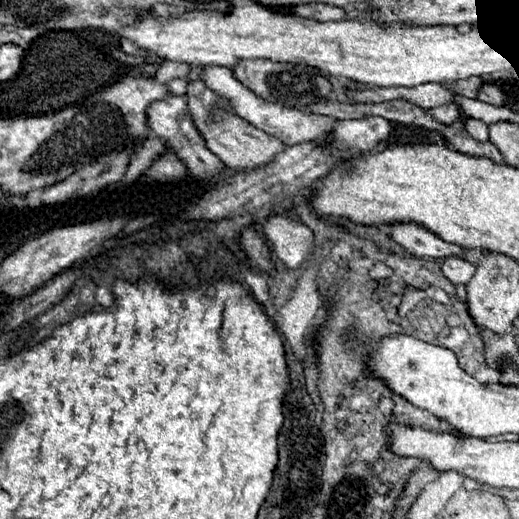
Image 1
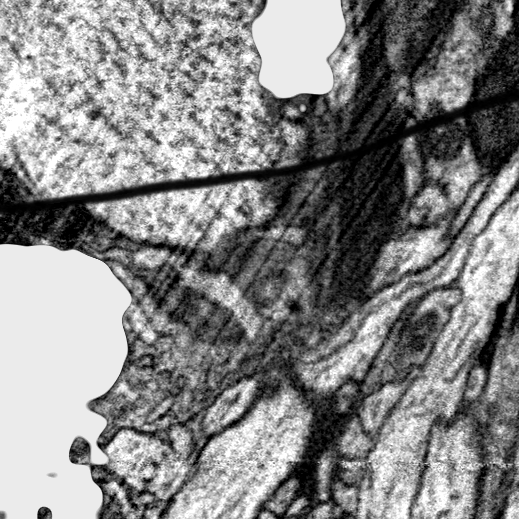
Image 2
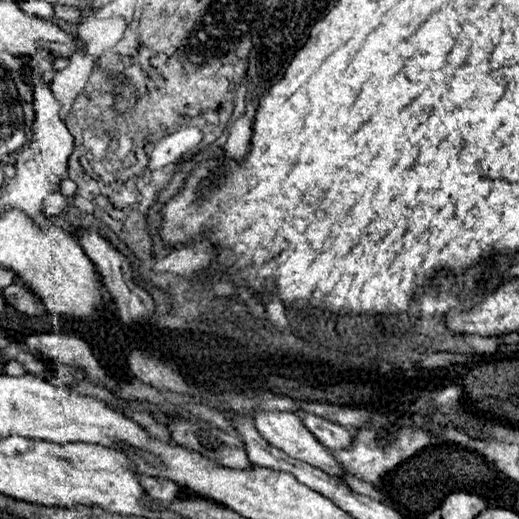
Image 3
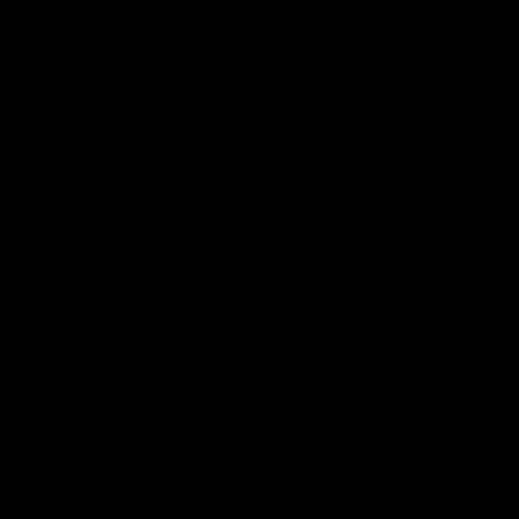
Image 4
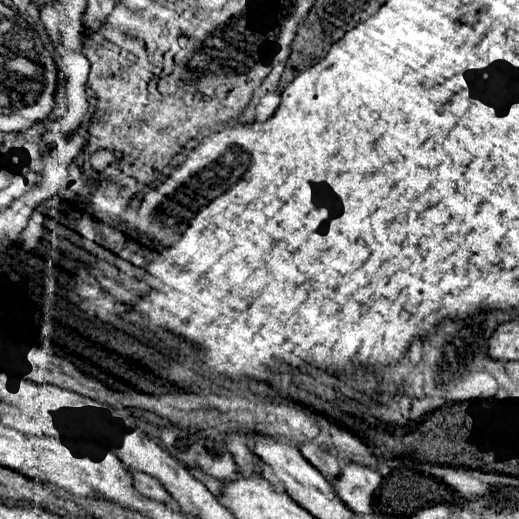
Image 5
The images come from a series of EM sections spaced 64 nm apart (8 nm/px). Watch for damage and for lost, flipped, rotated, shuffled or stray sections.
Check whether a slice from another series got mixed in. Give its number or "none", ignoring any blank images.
none

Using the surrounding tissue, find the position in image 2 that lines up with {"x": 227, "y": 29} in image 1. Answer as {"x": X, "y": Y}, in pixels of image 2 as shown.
{"x": 485, "y": 301}

